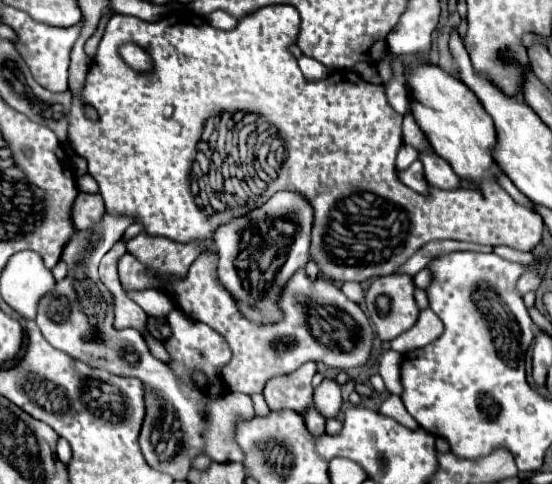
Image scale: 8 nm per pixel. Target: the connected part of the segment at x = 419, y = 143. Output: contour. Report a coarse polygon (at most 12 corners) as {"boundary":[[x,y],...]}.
{"boundary":[[413,110],[405,112],[403,142],[419,152],[431,148],[415,122]]}

